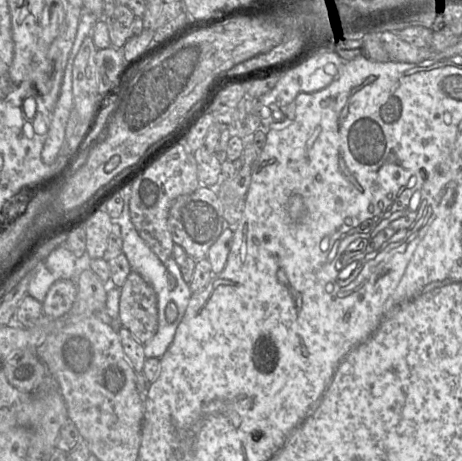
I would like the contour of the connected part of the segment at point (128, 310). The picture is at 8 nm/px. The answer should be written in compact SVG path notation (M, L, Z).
M135 271L129 273L120 288L119 320L142 344L151 340L157 331L156 293Z

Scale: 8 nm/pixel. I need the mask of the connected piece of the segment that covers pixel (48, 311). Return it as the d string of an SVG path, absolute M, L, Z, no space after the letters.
M68 279L55 281L42 302L43 314L50 318L60 318L72 308L77 296L76 283Z

